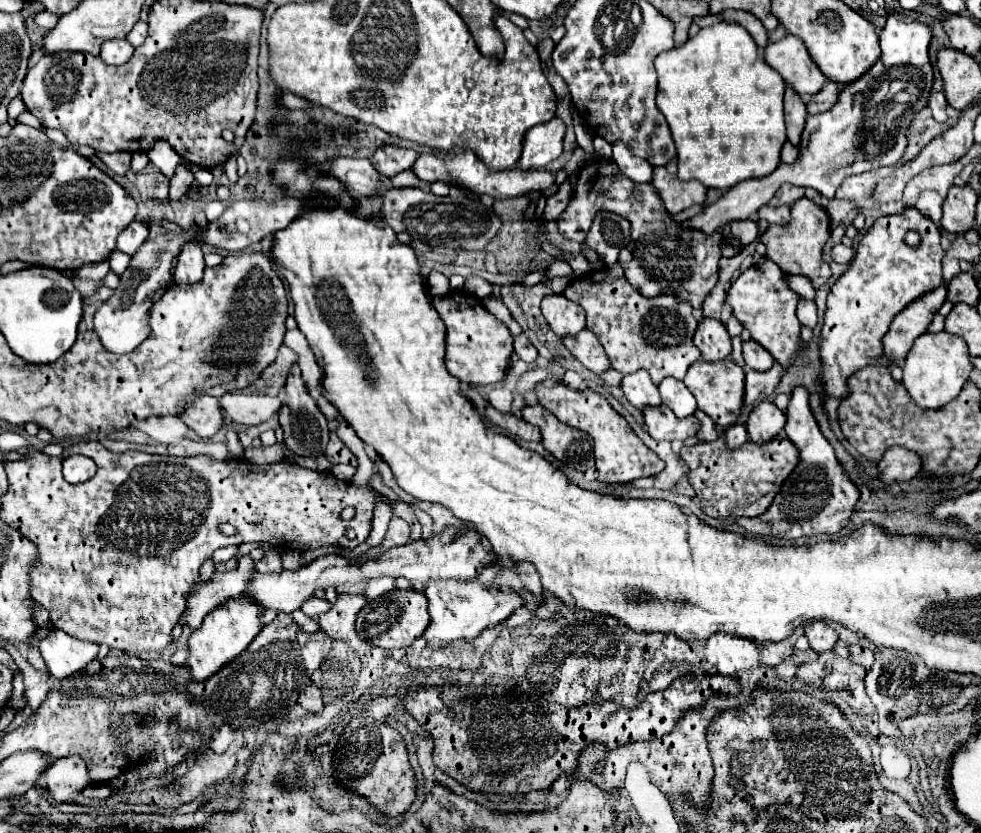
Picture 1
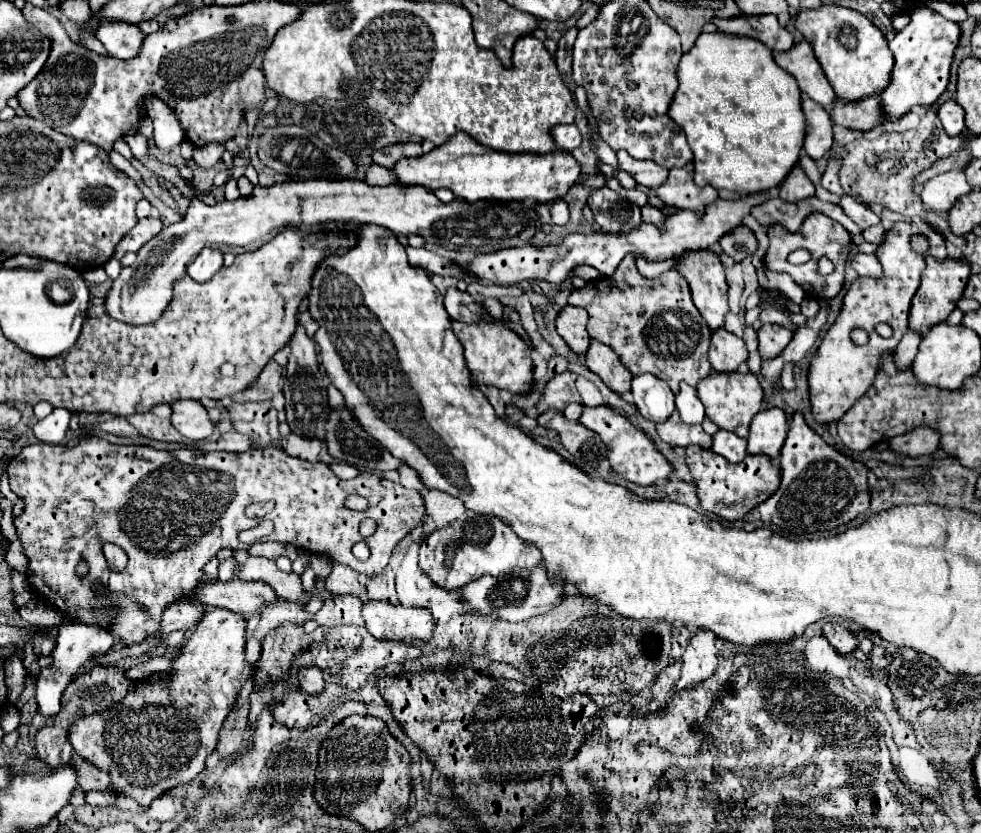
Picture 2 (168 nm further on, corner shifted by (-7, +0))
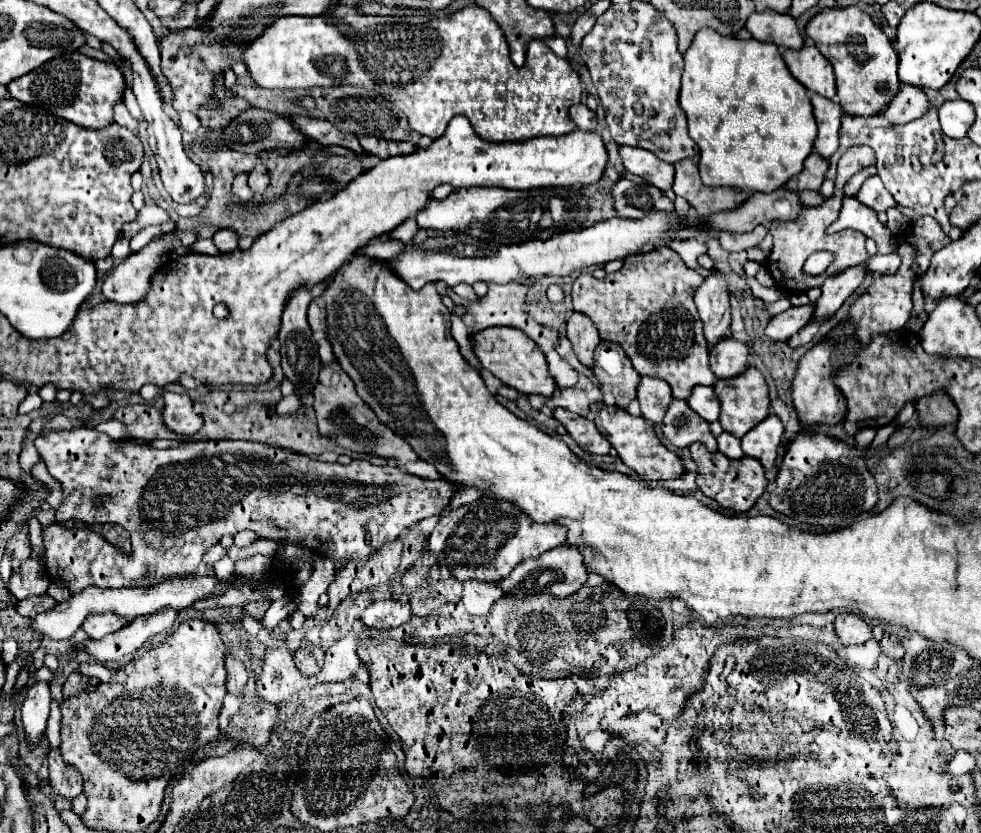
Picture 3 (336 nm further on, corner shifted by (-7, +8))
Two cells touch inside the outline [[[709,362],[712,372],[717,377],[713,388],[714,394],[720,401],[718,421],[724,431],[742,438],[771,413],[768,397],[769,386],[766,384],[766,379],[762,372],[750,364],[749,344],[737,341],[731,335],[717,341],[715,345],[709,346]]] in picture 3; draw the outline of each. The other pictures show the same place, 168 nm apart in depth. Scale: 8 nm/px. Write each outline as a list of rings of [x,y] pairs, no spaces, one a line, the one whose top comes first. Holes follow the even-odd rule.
[[[726,336],[709,346],[709,362],[717,379],[740,375],[751,363],[749,344]]]
[[[750,364],[748,368],[726,379],[717,379],[714,383],[714,394],[720,401],[720,414],[718,421],[722,425],[722,429],[727,433],[732,433],[735,437],[742,438],[750,431],[758,422],[769,416],[771,411],[770,399],[768,397],[769,386],[766,379],[754,365]]]

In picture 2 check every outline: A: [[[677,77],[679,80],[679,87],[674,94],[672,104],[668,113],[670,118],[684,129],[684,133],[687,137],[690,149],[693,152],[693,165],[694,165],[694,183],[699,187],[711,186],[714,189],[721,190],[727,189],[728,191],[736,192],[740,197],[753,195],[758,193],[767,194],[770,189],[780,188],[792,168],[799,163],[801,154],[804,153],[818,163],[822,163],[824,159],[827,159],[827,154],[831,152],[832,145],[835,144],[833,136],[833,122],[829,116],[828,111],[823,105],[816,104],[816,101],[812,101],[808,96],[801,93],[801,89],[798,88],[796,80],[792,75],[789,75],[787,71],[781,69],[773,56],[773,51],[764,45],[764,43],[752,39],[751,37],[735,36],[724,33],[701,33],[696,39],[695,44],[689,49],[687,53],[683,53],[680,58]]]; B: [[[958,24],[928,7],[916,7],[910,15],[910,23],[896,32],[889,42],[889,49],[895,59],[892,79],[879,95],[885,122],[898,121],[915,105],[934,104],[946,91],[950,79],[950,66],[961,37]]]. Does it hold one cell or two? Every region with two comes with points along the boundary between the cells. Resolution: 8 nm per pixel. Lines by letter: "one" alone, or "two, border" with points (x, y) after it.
A: two, border (803, 95), (801, 97), (801, 111), (806, 121), (802, 146), (803, 152)
B: one

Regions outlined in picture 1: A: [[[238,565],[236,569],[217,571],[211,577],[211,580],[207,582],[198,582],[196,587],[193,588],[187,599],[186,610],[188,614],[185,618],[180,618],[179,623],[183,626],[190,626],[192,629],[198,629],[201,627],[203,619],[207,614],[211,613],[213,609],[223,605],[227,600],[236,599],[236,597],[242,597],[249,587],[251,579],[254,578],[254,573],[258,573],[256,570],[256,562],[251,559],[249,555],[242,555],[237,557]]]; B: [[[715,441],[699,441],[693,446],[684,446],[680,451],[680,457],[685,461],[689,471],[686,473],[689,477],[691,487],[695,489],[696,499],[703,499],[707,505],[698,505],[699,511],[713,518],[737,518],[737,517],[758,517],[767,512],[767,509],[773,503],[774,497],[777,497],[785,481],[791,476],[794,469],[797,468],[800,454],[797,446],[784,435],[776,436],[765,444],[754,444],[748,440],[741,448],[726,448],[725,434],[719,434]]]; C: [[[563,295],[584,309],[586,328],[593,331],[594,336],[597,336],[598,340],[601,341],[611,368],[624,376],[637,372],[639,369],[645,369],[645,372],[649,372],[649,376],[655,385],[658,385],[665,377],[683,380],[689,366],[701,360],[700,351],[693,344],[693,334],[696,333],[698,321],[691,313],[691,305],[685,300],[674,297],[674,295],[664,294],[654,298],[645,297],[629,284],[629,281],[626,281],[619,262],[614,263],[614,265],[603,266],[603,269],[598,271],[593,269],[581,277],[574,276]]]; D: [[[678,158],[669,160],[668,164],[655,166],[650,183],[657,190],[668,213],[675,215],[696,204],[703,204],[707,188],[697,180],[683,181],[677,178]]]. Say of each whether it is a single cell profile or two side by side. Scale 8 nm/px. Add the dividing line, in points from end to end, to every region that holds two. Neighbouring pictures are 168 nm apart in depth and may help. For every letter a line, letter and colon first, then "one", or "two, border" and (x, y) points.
A: one
B: one
C: one
D: one

